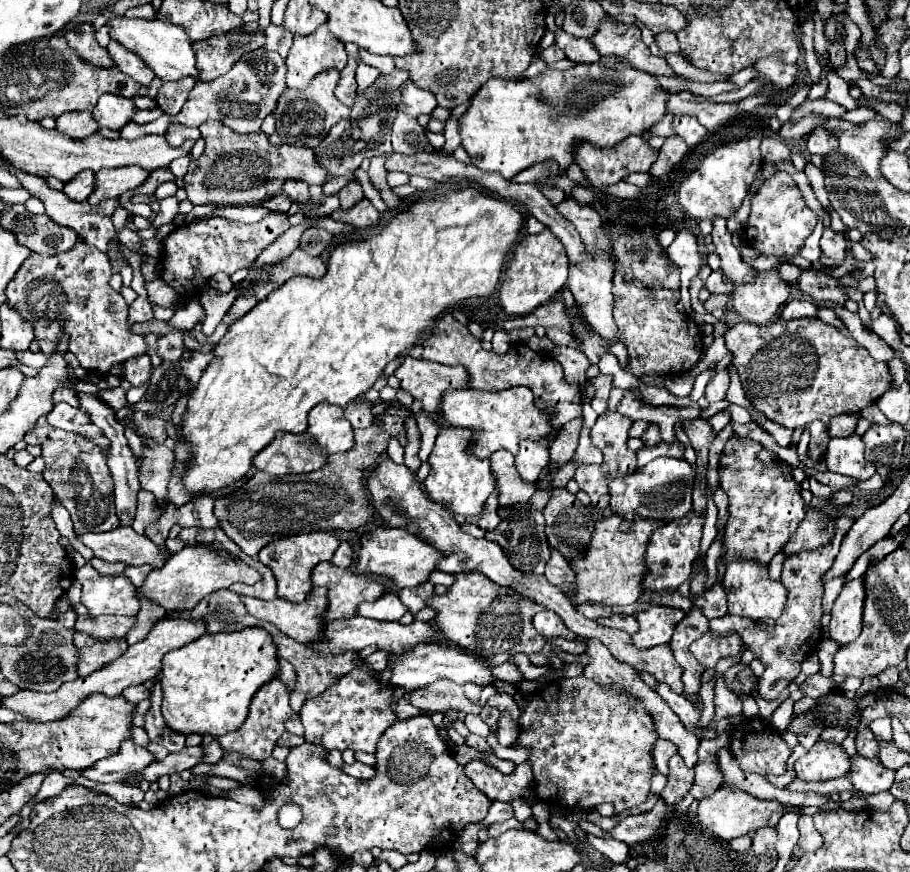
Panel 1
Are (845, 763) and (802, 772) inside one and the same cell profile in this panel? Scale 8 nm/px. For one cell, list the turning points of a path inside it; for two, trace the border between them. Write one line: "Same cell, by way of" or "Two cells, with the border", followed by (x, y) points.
Same cell, by way of (824, 761)

